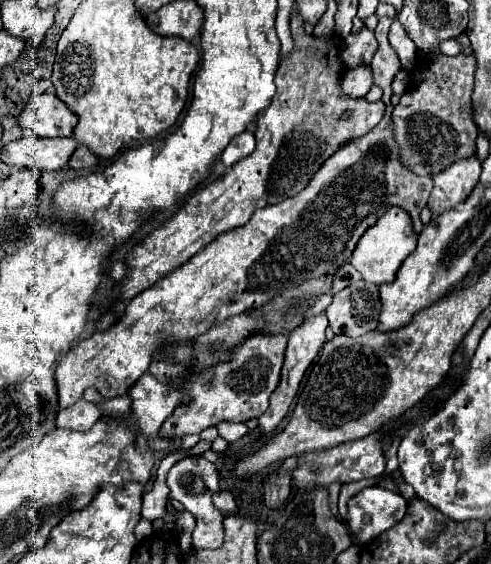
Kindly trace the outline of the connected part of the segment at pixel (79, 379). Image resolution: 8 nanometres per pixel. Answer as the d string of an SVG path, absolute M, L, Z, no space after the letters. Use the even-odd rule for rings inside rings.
M391 18L379 20L375 28L379 50L371 62L373 84L383 90L381 100L387 106L383 120L369 134L339 146L313 174L305 190L279 204L255 210L247 224L217 236L195 258L135 296L111 330L95 332L91 338L77 342L55 372L59 410L83 400L87 388L95 388L105 400L121 396L147 372L149 358L161 344L197 338L225 318L271 302L283 290L297 288L305 280L335 274L351 258L365 230L389 206L405 208L413 218L415 230L423 228L419 212L427 204L433 182L403 170L389 128L393 112L391 82L403 68L389 44L389 26Z

